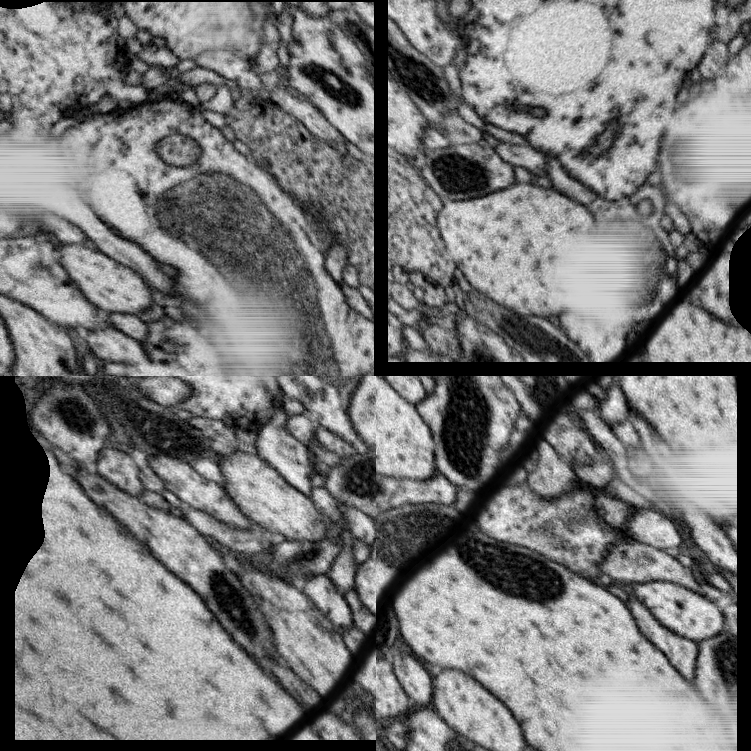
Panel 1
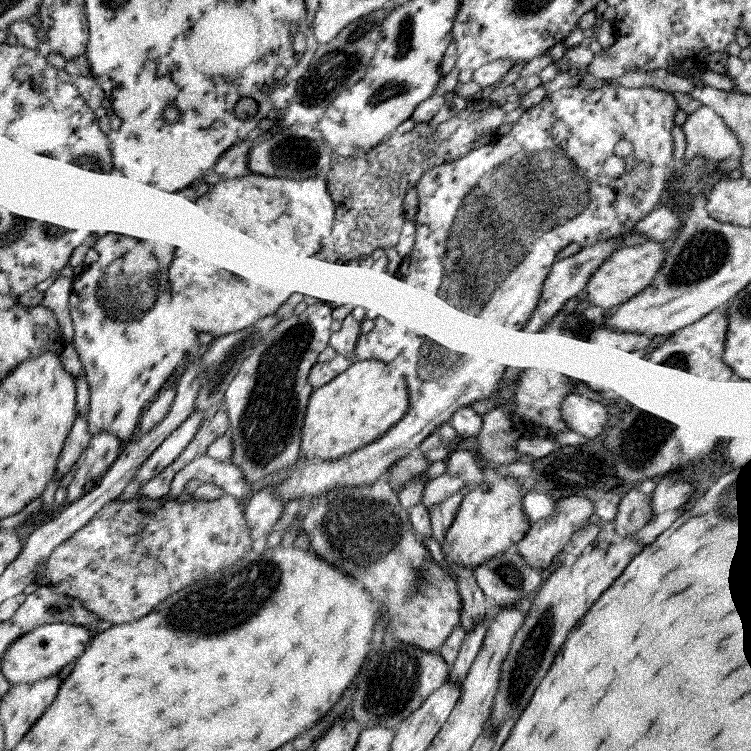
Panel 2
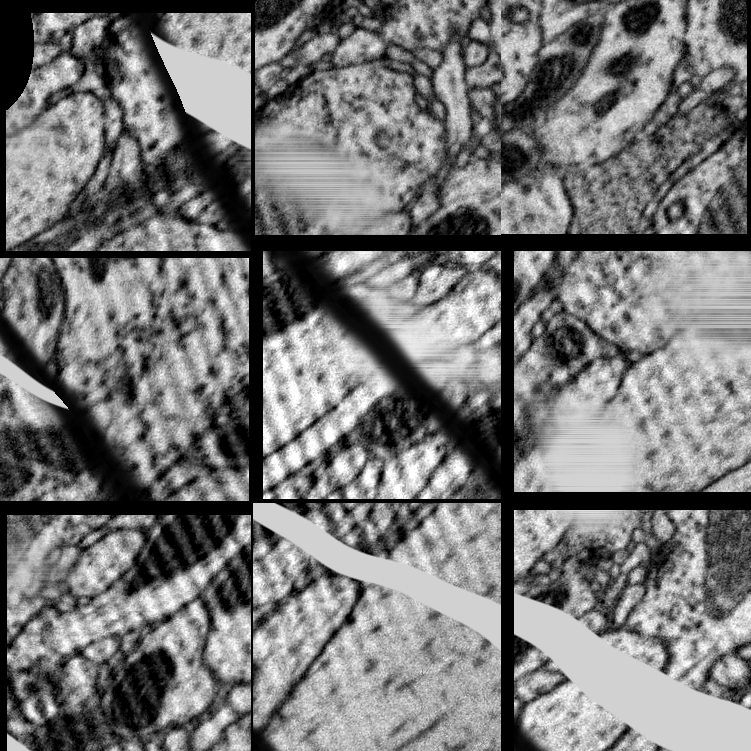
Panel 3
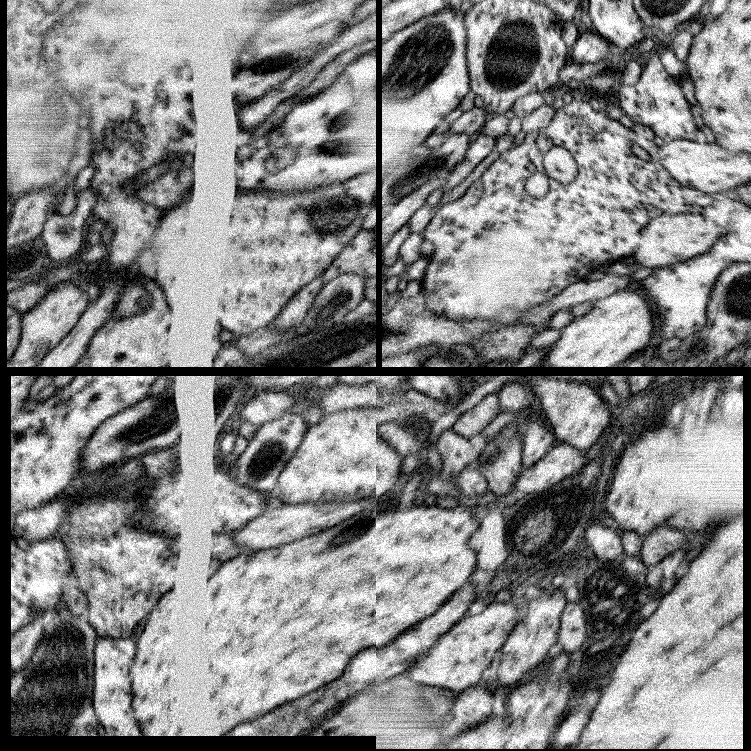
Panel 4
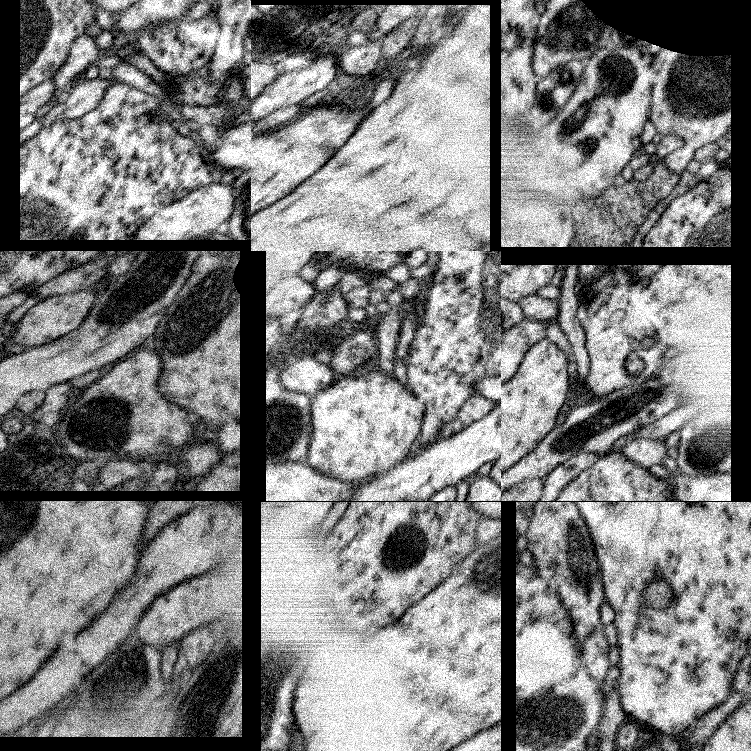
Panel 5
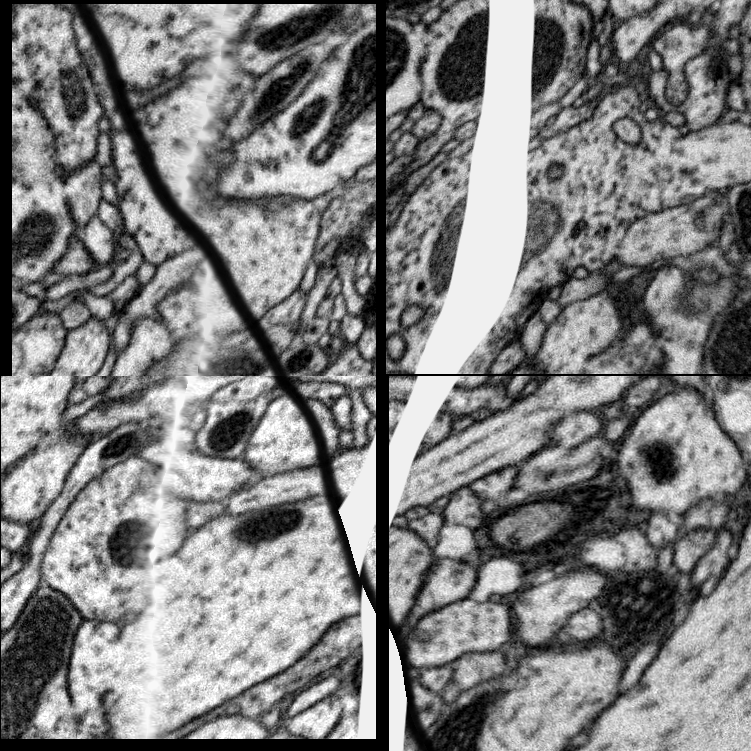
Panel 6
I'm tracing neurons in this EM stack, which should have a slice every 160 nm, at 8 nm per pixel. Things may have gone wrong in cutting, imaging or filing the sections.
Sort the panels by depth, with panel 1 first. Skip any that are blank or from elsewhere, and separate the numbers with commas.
1, 2, 3, 5, 6, 4

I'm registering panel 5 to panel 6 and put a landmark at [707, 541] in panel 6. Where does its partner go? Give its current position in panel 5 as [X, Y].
[413, 38]

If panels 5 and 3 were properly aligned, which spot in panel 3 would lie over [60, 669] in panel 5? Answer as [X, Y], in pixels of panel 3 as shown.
[345, 421]

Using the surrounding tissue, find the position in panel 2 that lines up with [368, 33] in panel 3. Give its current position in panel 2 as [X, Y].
[607, 54]

